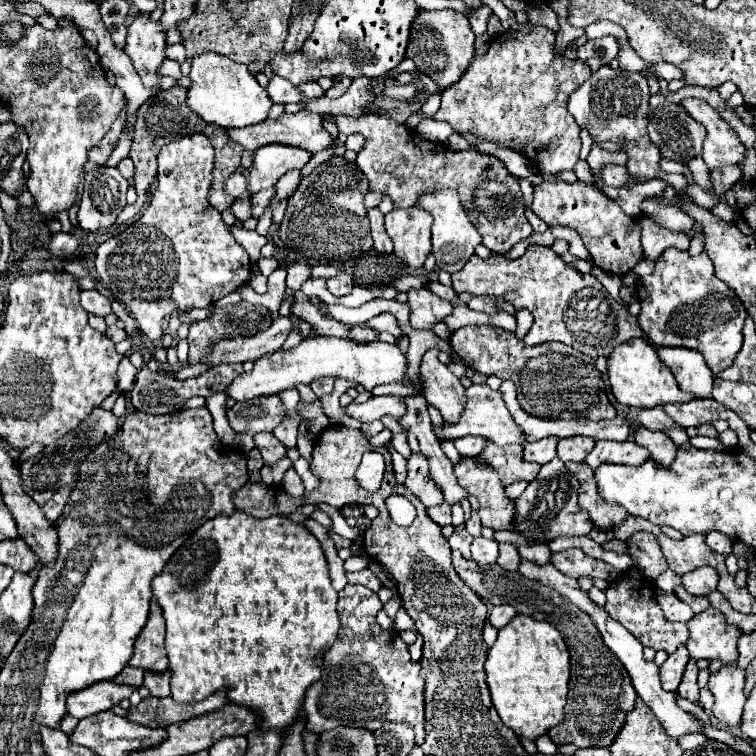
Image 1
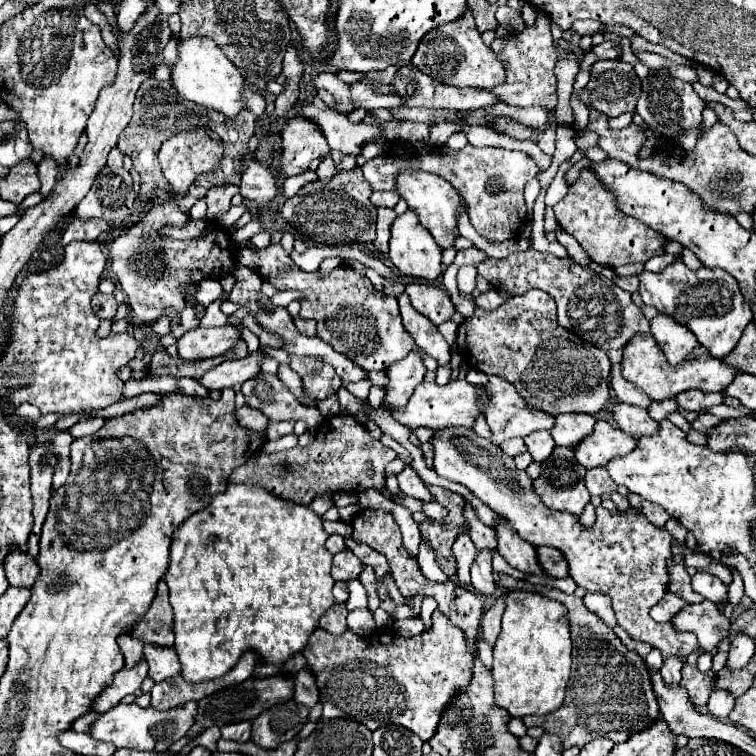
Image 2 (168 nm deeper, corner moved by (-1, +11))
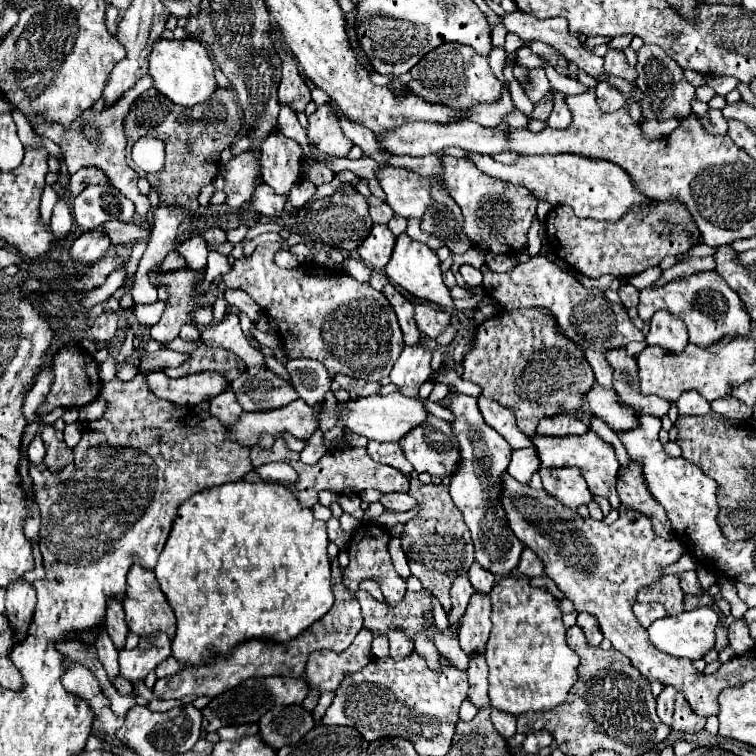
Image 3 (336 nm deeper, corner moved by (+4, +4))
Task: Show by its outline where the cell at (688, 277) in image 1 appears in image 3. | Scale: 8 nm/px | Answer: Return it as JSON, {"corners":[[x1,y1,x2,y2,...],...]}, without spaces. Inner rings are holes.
{"corners":[[699,272,693,276,671,280,663,286,643,288,639,290,639,316,643,320,651,320,657,310,667,310,669,314,681,318,689,332,689,342,709,348,723,338,737,338,747,336,751,332,751,318,741,304,741,298,717,272]]}

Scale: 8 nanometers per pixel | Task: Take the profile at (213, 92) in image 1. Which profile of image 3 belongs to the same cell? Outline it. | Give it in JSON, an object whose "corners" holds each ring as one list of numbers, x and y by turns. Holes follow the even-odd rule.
{"corners":[[159,40,153,46,153,52,149,56,149,74,155,80,155,88,165,94,171,102,179,106,197,106,211,98,211,94,217,90,215,70,213,62,209,58,207,48,197,40]]}

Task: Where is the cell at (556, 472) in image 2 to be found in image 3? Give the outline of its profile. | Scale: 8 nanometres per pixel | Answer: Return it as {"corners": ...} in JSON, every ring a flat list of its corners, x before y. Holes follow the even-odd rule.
{"corners":[[541,468,539,474,545,492,549,492,555,500,561,500,567,508,579,508,581,504,593,500,593,494,577,468]]}

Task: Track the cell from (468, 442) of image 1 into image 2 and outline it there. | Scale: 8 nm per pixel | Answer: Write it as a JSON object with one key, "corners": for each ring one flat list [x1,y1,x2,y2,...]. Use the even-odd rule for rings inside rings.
{"corners":[[470,369,466,375,466,381,474,387,482,387,486,391,486,397,490,399,490,417,486,417,490,431,492,431,492,443,500,445,506,439,514,439,520,437,524,439,526,435,534,433,534,431,550,431,554,425,554,417,546,415,546,413,538,413,536,409,530,409,526,405,526,401,522,401,522,397,518,397,518,391,514,389,514,385,510,385,508,381,502,381,502,377,494,377,494,375,486,375,482,371]]}

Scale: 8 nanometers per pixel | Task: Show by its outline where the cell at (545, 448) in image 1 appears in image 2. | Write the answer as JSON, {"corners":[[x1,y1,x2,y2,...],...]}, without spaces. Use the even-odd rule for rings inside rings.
{"corners":[[542,431,542,433,530,433,528,437,524,437,524,445,526,451,532,455,532,459,536,463,542,463,550,457,550,453,554,451,554,441,550,437,550,431]]}

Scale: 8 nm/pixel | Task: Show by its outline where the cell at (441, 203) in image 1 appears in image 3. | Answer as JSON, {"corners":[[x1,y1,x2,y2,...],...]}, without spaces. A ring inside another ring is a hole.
{"corners":[[387,166,377,170,377,178,387,196,387,204,397,216,403,216,407,220,421,220,421,216,425,216,425,212,429,210,429,204,433,204,431,180,419,176,413,170]]}

